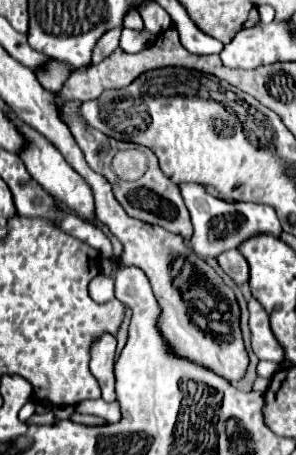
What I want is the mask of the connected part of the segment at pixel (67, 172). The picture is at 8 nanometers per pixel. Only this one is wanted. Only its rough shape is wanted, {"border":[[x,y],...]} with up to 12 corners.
{"border":[[33,128],[21,154],[29,174],[63,206],[95,222],[91,188]]}

